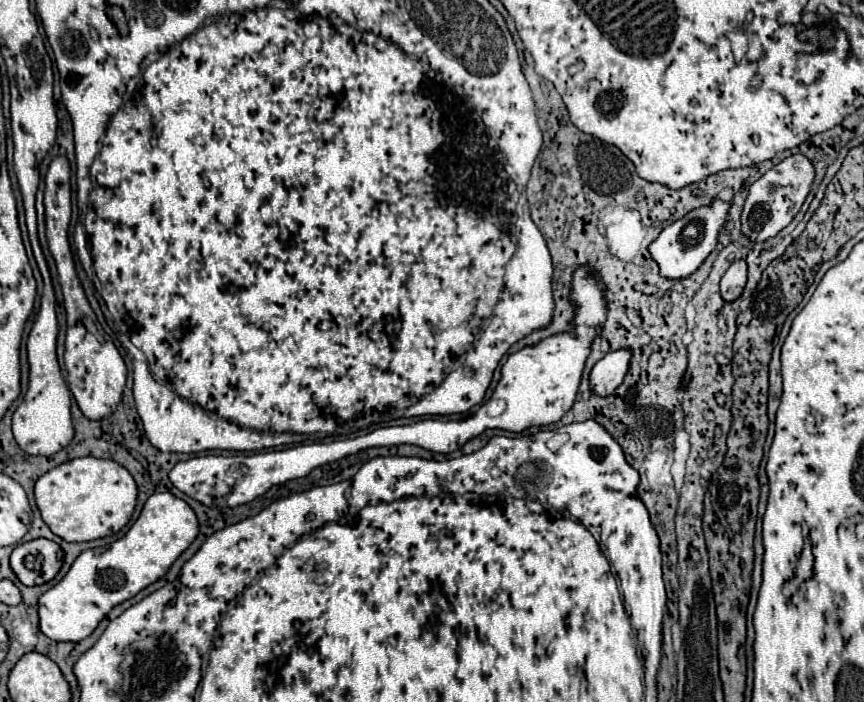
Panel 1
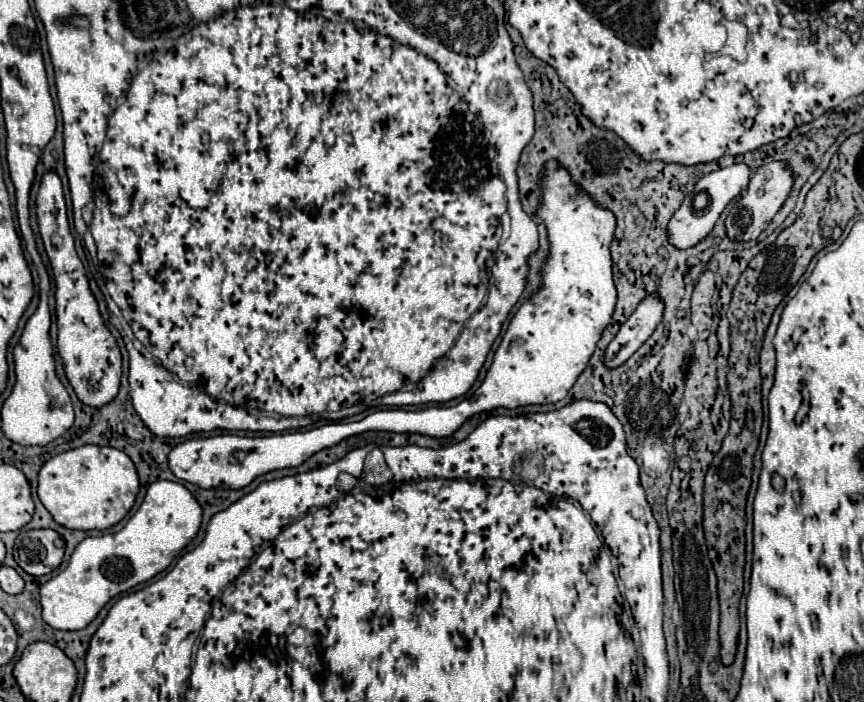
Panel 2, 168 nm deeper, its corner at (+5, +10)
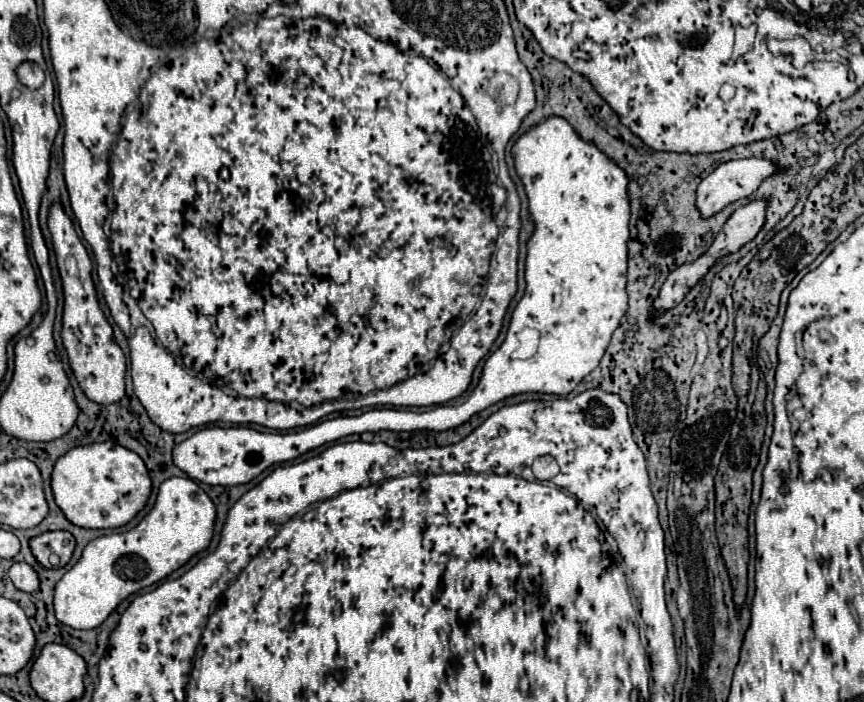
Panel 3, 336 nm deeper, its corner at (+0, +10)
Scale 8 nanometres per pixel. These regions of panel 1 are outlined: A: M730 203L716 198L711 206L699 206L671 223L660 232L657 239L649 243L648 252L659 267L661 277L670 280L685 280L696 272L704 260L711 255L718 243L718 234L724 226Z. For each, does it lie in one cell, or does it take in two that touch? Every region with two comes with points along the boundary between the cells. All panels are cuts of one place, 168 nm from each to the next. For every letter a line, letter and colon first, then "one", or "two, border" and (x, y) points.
A: one

